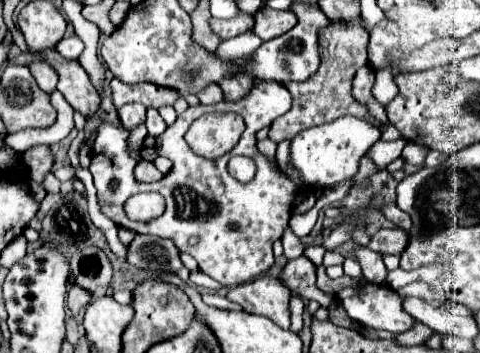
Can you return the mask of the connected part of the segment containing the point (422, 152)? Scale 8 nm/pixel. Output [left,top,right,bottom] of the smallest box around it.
[403,143,427,165]

